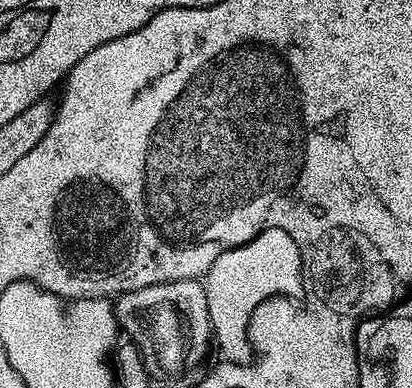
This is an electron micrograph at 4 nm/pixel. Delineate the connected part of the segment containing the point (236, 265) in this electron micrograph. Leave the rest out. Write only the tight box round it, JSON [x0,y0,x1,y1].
[202,229,304,365]

